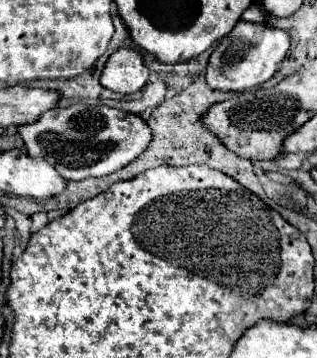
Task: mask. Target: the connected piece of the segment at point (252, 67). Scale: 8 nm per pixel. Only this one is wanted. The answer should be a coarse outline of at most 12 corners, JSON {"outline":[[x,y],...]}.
{"outline":[[238,21],[212,51],[206,83],[218,91],[262,85],[290,39]]}

